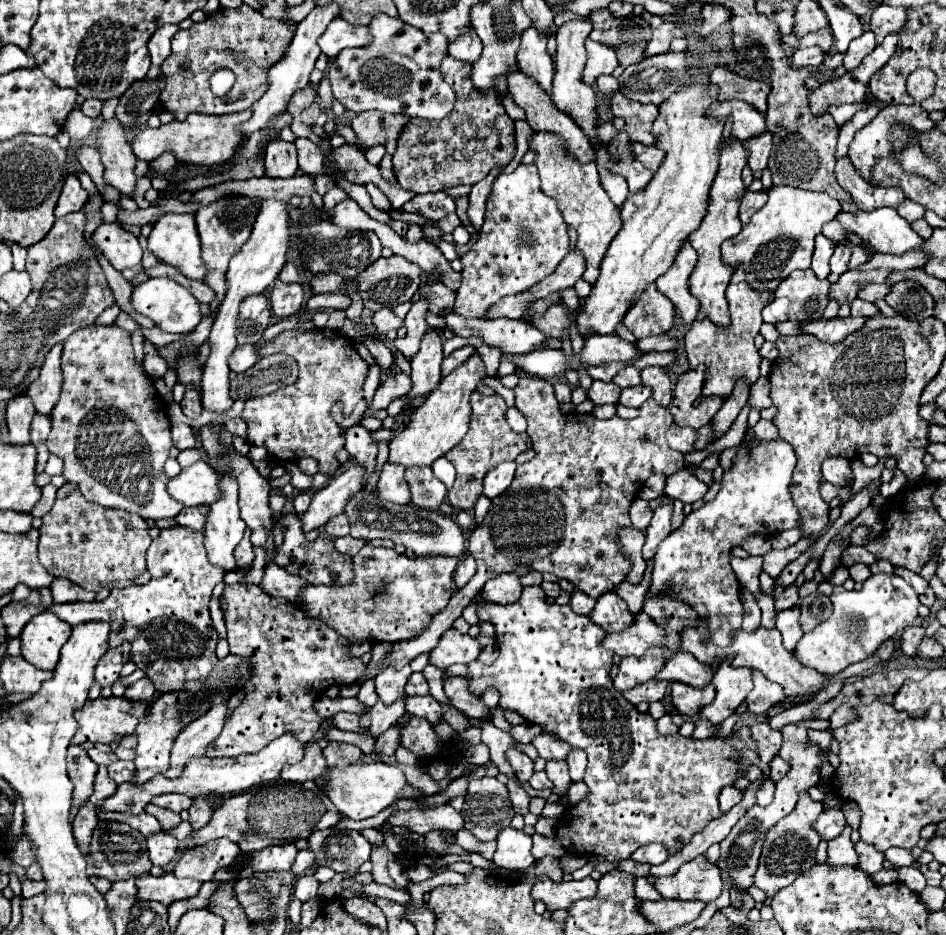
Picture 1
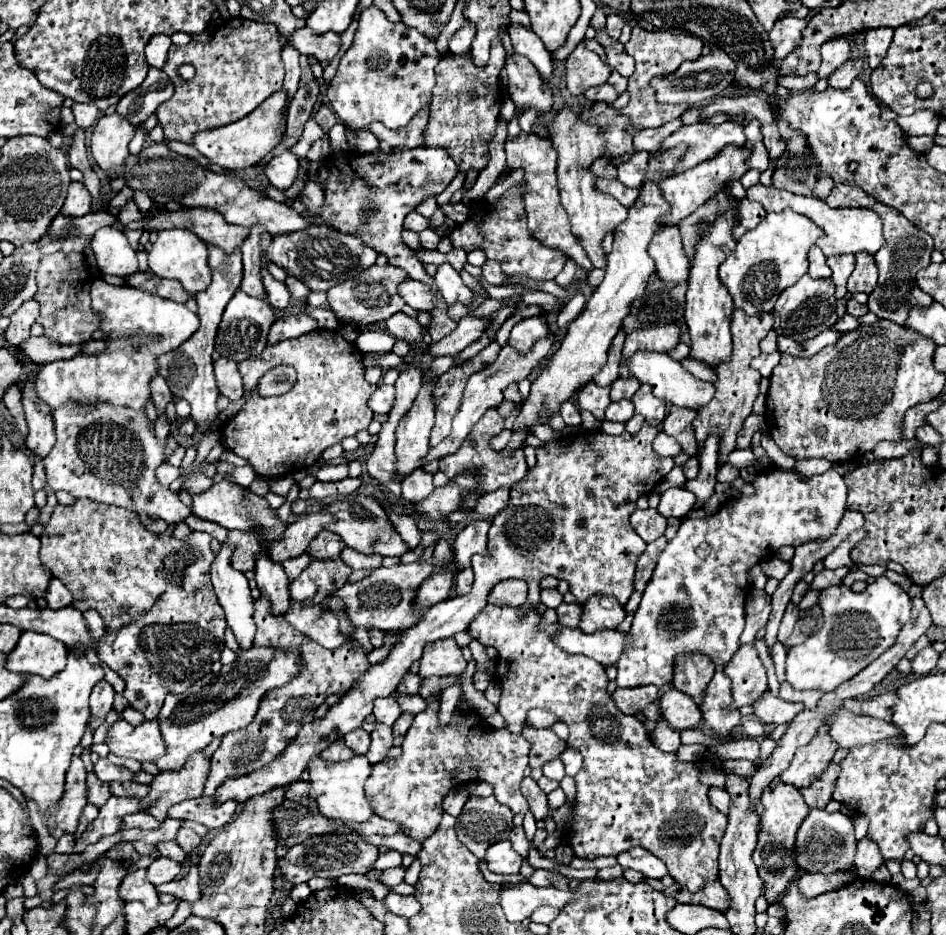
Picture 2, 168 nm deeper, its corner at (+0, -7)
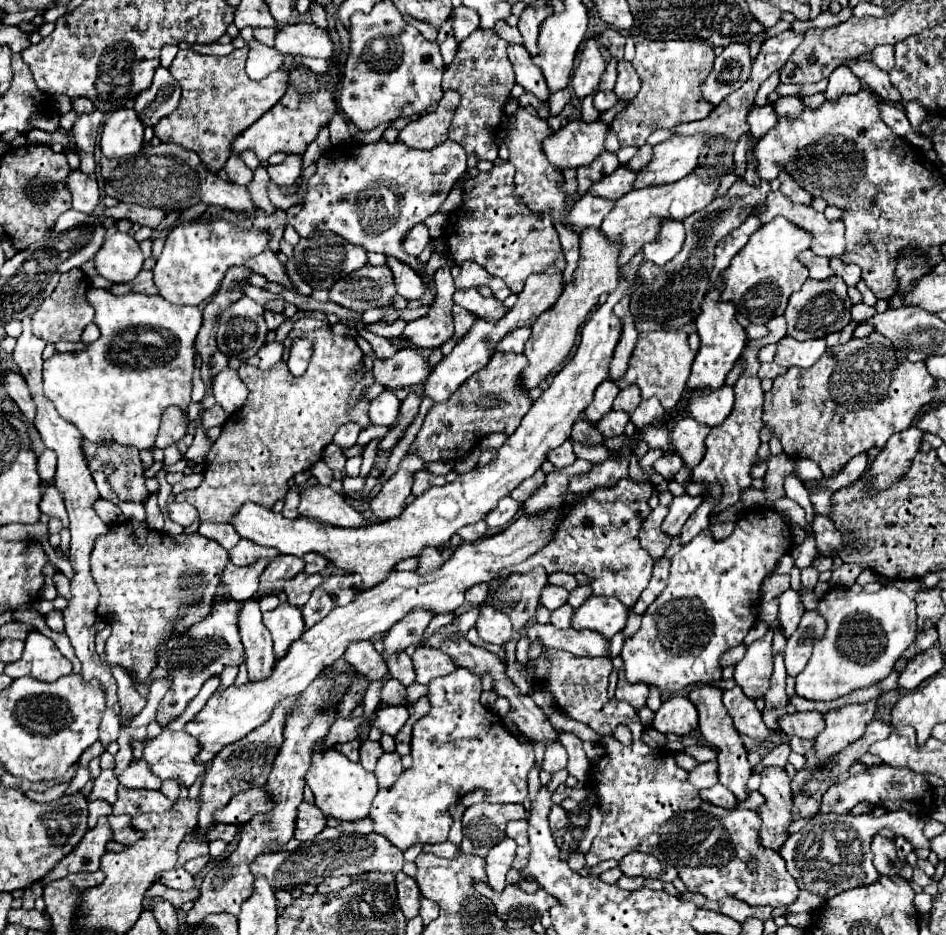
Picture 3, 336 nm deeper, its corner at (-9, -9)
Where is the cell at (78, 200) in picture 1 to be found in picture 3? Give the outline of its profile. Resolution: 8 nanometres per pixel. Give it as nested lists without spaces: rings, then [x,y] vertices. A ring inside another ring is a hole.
[[[82,171],[70,173],[70,191],[72,207],[82,213],[92,213],[100,199],[100,187],[94,175],[84,175]]]

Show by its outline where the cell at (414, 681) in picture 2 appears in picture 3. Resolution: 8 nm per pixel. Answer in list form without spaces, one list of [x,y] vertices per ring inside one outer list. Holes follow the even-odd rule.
[[[398,653],[398,657],[390,657],[390,665],[388,665],[390,673],[394,679],[398,679],[404,687],[416,683],[416,673],[414,673],[414,665],[412,659],[406,653]]]

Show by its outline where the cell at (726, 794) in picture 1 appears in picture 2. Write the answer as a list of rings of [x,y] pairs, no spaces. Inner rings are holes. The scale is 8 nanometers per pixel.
[[[709,787],[709,801],[711,805],[715,805],[721,813],[729,813],[729,805],[731,805],[731,797],[725,789],[719,789],[719,787]]]

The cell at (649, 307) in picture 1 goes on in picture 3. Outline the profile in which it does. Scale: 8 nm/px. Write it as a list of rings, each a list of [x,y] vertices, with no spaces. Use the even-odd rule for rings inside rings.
[[[667,329],[640,333],[638,345],[630,359],[630,367],[628,367],[626,375],[622,379],[618,379],[616,383],[620,385],[620,389],[624,389],[628,385],[638,385],[642,391],[642,399],[658,397],[662,407],[666,411],[672,411],[678,405],[678,401],[682,399],[692,361],[694,361],[694,353],[688,347],[688,335],[685,332]]]

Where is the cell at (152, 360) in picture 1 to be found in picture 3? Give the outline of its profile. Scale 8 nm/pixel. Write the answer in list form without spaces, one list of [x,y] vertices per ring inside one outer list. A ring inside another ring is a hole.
[[[168,407],[162,413],[162,425],[160,425],[160,433],[156,437],[156,447],[164,449],[172,443],[178,443],[186,435],[188,429],[182,425],[182,415],[184,415],[184,411],[180,411],[178,407]]]

